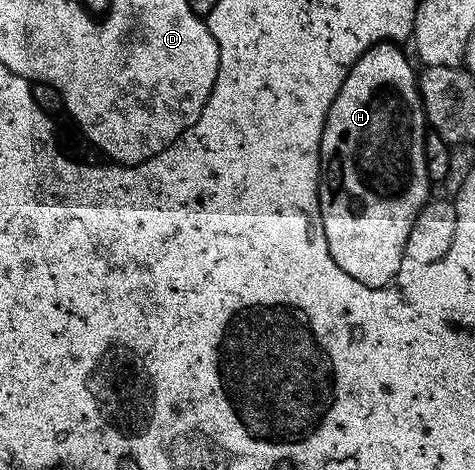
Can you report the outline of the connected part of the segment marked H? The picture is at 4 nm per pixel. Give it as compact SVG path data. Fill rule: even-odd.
M392 42L375 44L346 74L346 82L342 82L342 90L334 98L334 102L328 111L328 117L322 130L322 142L320 143L320 213L322 214L322 226L326 230L326 246L330 246L330 254L350 278L362 282L362 286L371 288L387 288L393 283L398 270L406 262L404 251L406 250L406 238L410 238L410 226L414 226L414 218L422 210L422 206L428 203L430 193L430 181L426 174L426 150L424 149L424 134L426 131L426 117L424 115L424 103L420 101L420 89L418 87L417 69L412 69L410 61L404 57L403 47Z

